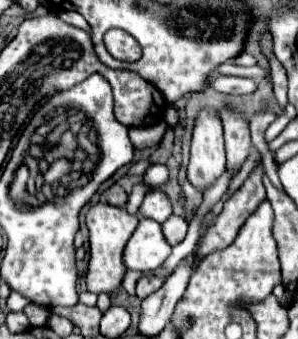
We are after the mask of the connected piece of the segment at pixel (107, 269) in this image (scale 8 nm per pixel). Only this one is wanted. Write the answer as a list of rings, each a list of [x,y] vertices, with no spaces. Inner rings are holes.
[[[91,205],[87,211],[87,227],[89,227],[89,271],[87,271],[87,289],[91,293],[113,293],[115,289],[121,287],[123,277],[125,277],[125,263],[123,263],[123,249],[127,241],[131,239],[139,221],[137,217],[129,215],[121,207],[111,207],[111,205]]]

